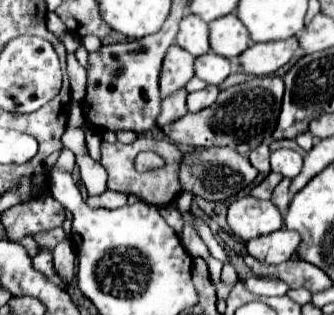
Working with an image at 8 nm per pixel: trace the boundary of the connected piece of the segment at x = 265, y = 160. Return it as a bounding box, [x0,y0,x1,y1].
[249,144,271,174]

